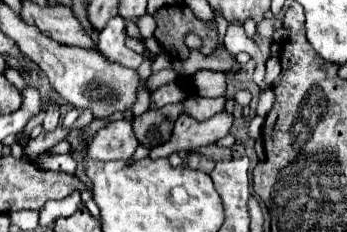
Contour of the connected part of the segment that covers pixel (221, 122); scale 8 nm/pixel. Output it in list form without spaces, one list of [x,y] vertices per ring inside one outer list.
[[[226,110],[214,114],[210,120],[204,122],[196,122],[192,116],[180,114],[174,122],[172,138],[162,146],[152,148],[150,158],[166,158],[172,152],[192,150],[196,146],[218,142],[230,132],[230,126],[232,126],[232,114]]]

